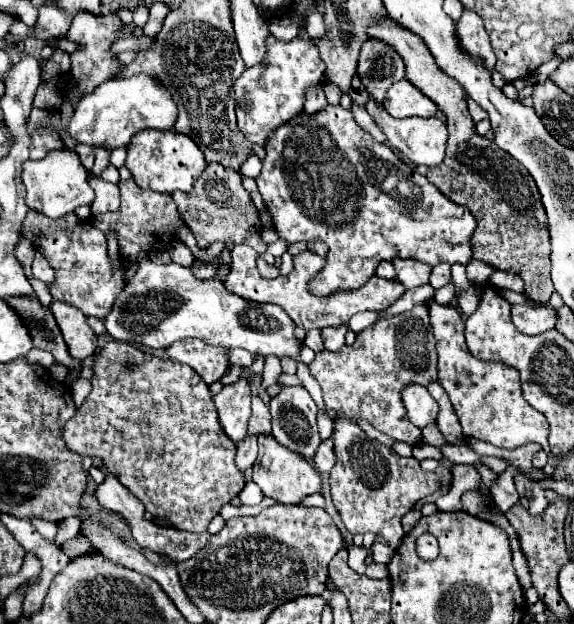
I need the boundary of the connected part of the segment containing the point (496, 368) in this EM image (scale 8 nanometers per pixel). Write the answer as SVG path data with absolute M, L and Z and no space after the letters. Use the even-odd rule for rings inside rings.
M429 302L429 316L437 338L439 384L447 392L453 410L459 416L463 436L477 436L477 440L509 450L523 446L527 442L537 442L545 452L549 452L547 420L539 410L531 408L531 404L523 400L519 372L513 366L507 366L503 362L481 360L469 352L463 336L465 322L457 308Z

